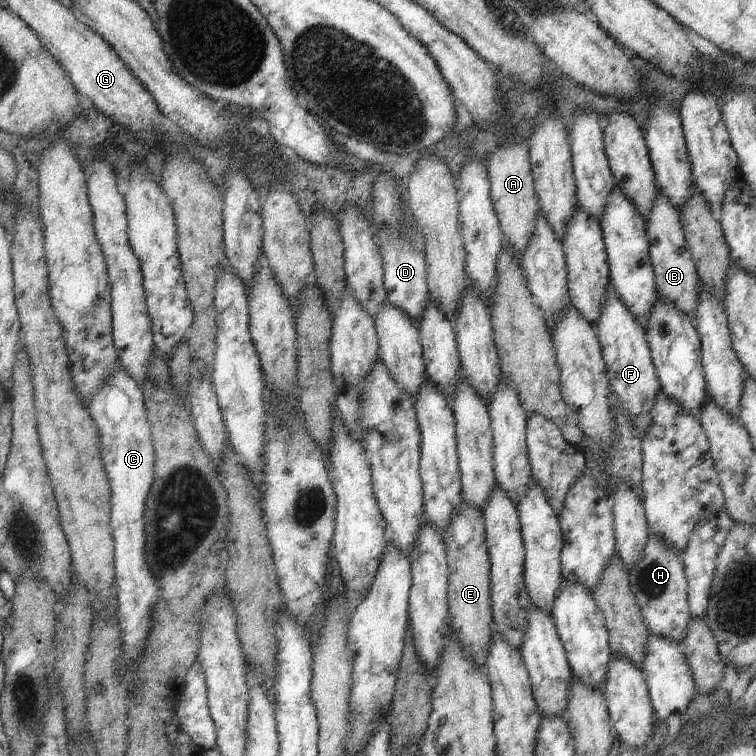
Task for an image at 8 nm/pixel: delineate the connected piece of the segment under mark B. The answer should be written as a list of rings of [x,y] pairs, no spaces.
[[[657,192],[652,209],[645,223],[648,255],[652,264],[654,276],[654,288],[656,296],[663,298],[665,302],[673,302],[677,310],[687,314],[694,324],[695,298],[699,286],[695,265],[686,247],[686,242],[680,224],[680,215],[663,195]]]

